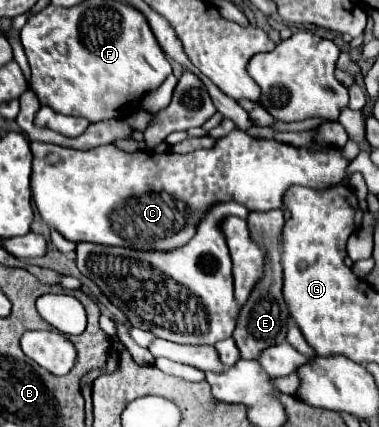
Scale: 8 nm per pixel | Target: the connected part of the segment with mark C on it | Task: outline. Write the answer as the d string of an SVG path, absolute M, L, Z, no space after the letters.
M234 130L228 136L220 138L216 142L214 148L210 150L196 150L190 154L152 154L152 152L124 152L120 148L116 148L114 144L106 144L106 146L96 146L90 150L72 150L72 148L62 148L56 144L44 144L44 142L32 142L32 154L34 154L34 166L32 166L32 198L34 204L42 216L42 220L56 232L60 232L66 240L72 242L96 242L96 244L110 244L110 246L128 246L128 248L138 248L138 250L172 250L178 246L184 246L196 232L196 224L200 222L200 218L204 216L204 212L222 200L236 200L240 204L244 204L248 210L256 210L256 212L268 212L272 208L282 208L282 196L286 192L288 186L292 184L300 184L300 186L308 186L308 188L316 188L316 190L324 190L328 186L338 184L344 176L346 176L346 166L348 160L342 158L338 148L328 148L324 152L308 152L304 148L294 148L288 144L282 144L278 140L258 140L248 136L242 130Z

